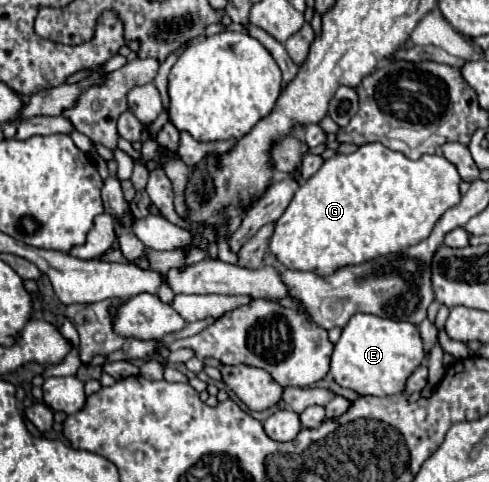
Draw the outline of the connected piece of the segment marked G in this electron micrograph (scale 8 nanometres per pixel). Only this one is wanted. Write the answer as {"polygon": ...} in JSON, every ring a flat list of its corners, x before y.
{"polygon":[[380,142,364,144,354,154,336,154,310,180,300,182,288,208,276,220,270,250,286,268,314,270,320,276,346,264,360,264,376,256,400,252,426,240,440,216,460,202,460,182,456,166,440,154,424,154,418,160,410,160]]}

